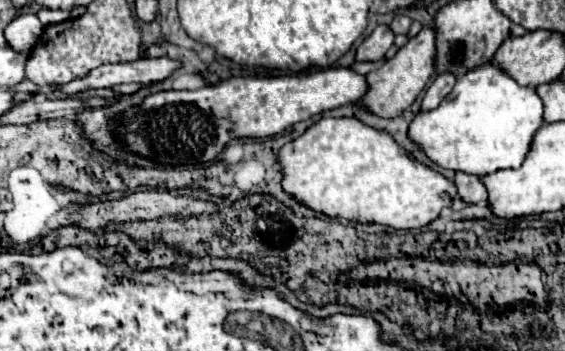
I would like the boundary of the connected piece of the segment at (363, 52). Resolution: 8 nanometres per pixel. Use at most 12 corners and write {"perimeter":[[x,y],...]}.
{"perimeter":[[382,24],[358,48],[356,60],[382,60],[394,32]]}

